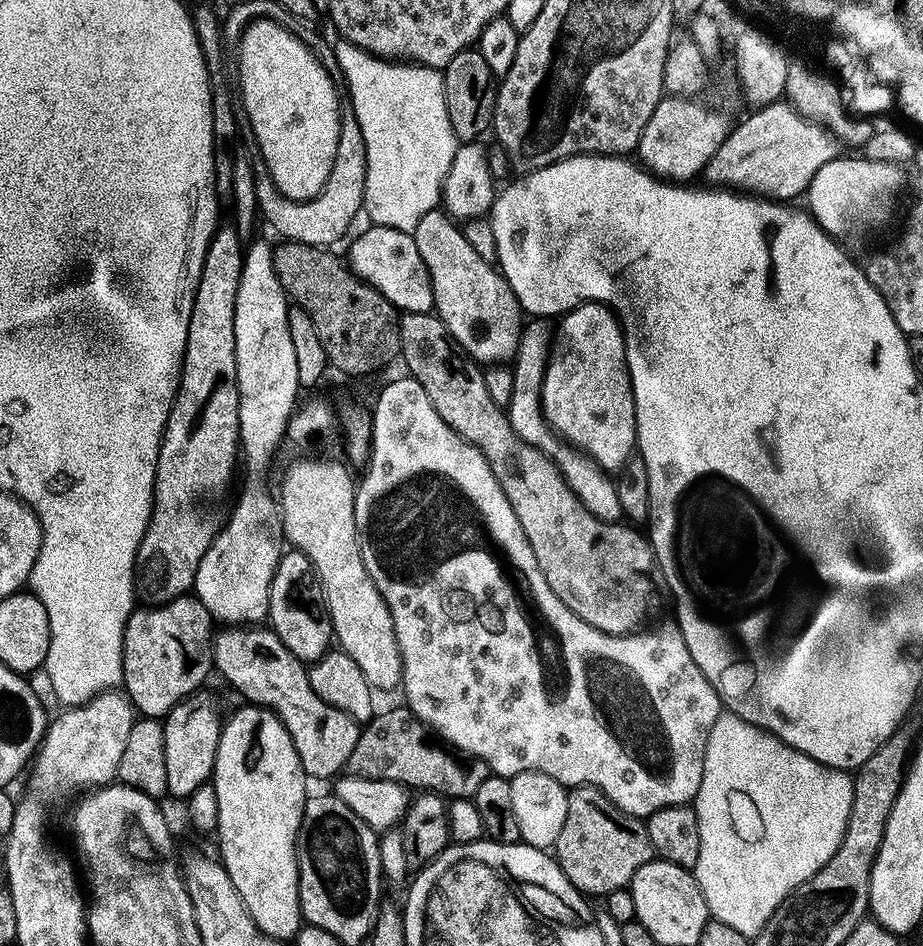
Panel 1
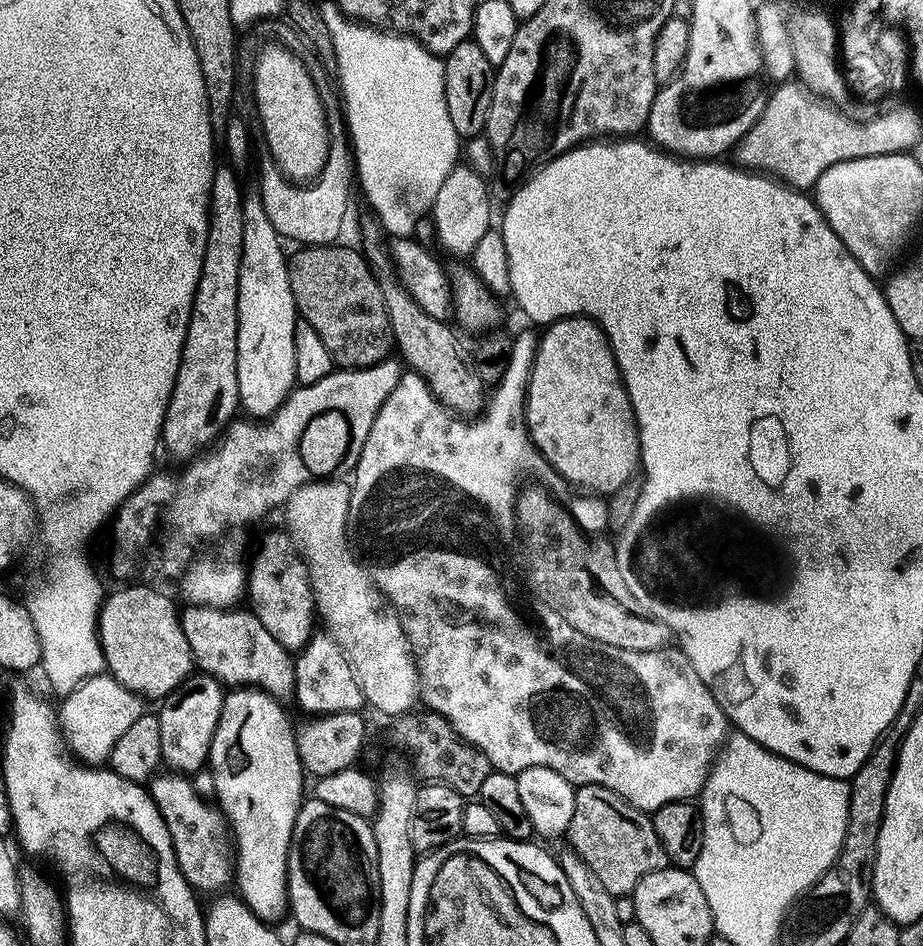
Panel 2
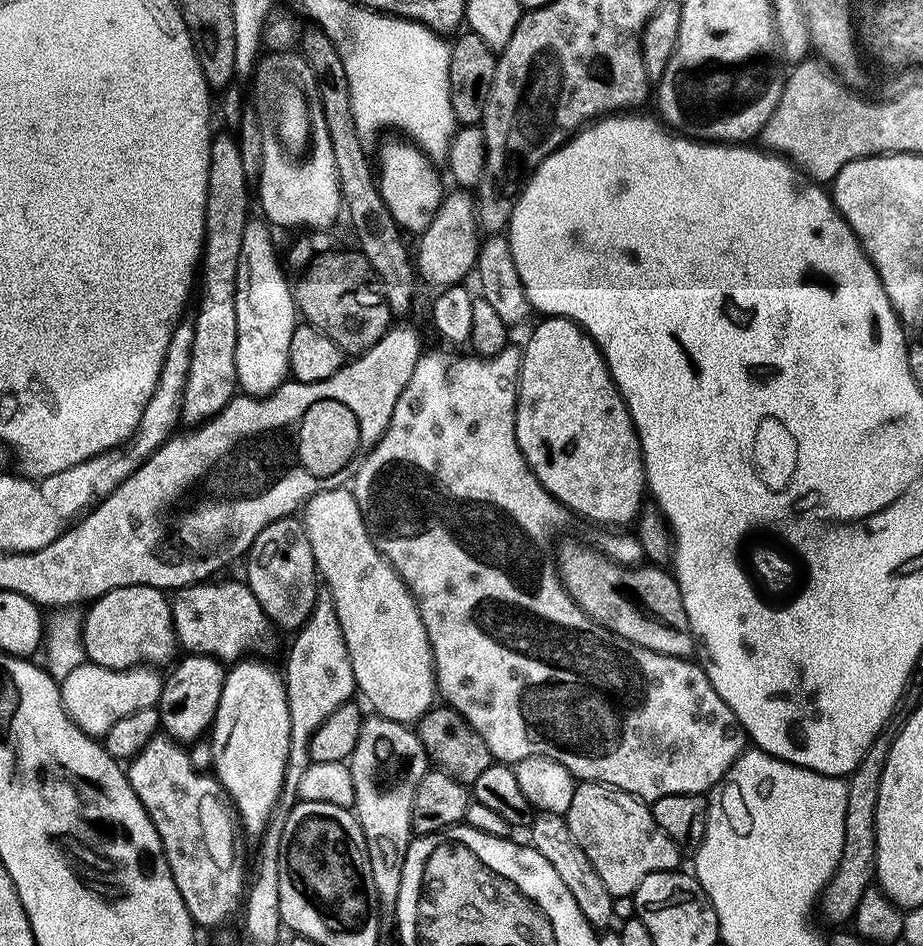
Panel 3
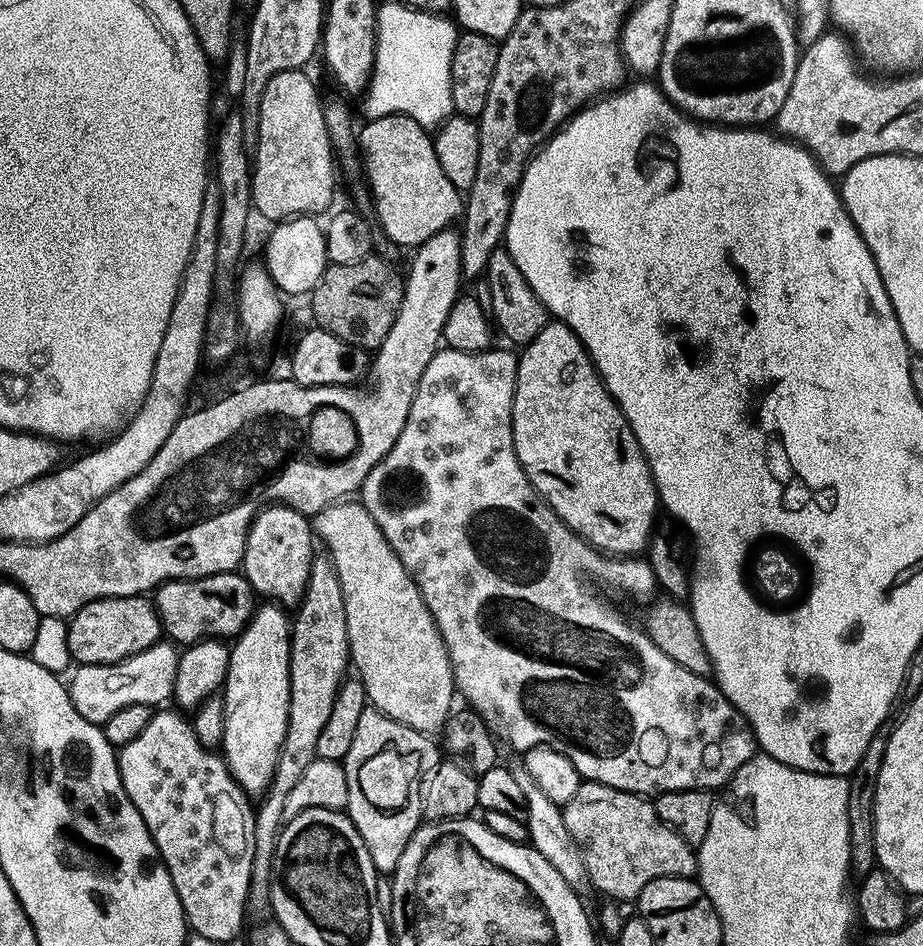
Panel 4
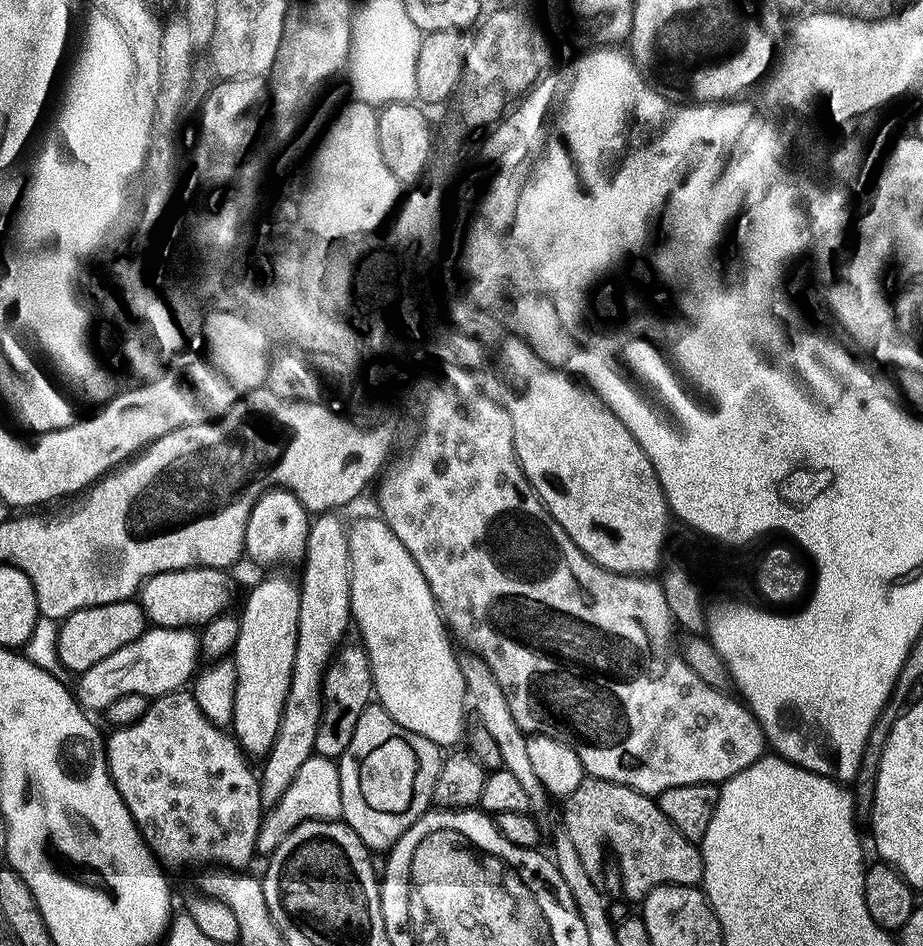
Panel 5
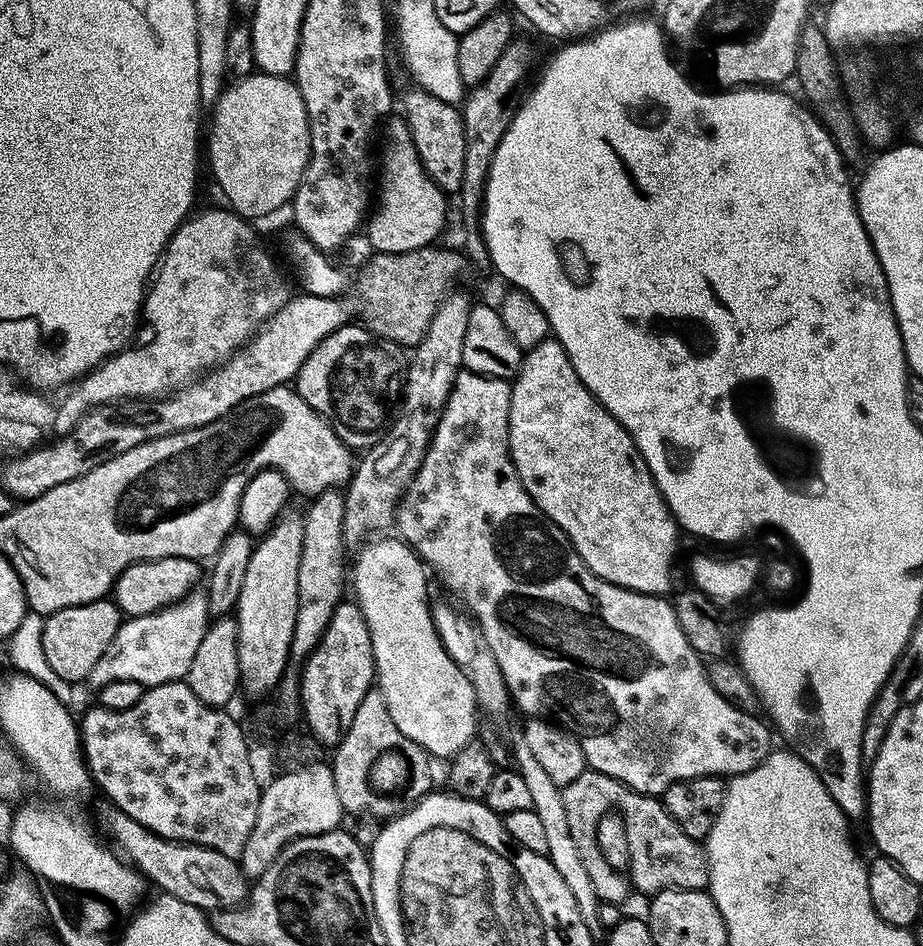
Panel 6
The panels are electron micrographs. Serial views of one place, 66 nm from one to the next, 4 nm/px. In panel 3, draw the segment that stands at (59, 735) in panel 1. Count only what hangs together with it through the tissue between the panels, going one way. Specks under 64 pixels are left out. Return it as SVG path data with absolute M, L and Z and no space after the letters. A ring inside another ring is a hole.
M91 662L79 664L70 674L59 681L60 697L69 718L84 731L87 736L102 738L126 714L134 714L134 710L155 708L160 702L160 691L164 688L164 680L157 669L152 666L135 668L103 668Z

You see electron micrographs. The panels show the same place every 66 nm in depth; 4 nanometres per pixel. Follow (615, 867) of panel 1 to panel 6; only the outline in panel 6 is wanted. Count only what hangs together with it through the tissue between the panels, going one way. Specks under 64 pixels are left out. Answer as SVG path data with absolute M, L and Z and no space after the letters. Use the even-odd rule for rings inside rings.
M585 770L585 772L583 774L581 774L581 776L578 777L578 779L576 779L574 781L574 783L567 785L566 795L565 795L565 798L564 798L564 804L565 804L566 807L568 807L568 819L572 821L573 825L576 825L576 827L573 827L573 829L572 829L572 837L574 838L574 842L578 846L578 850L582 854L582 862L586 862L586 874L590 874L590 882L594 885L594 894L598 894L598 898L603 903L619 904L619 905L623 905L625 903L624 899L626 899L627 896L628 896L628 884L627 884L626 881L624 881L624 877L626 877L626 876L629 876L629 878L632 879L632 884L633 884L634 887L637 888L638 891L648 892L647 894L655 894L657 892L665 892L665 890L668 889L668 888L681 888L682 890L704 890L704 889L707 889L707 886L708 886L708 853L706 851L705 845L703 843L701 843L701 841L699 841L699 840L695 840L694 838L690 838L690 834L686 834L686 830L682 830L682 826L678 826L678 822L674 822L674 818L670 818L670 814L668 813L668 811L666 811L666 809L664 809L663 799L657 798L655 796L648 796L648 795L645 794L645 792L635 792L635 790L633 788L627 788L627 786L625 784L622 784L622 783L620 783L620 781L615 780L614 778L610 778L609 776L607 776L606 774L602 774L601 772L593 772L591 770ZM613 810L619 812L621 818L623 818L624 822L625 822L627 845L629 847L629 862L628 862L628 866L627 866L627 869L626 869L626 876L625 876L625 873L623 871L616 871L616 870L612 869L610 864L606 862L606 859L602 856L602 854L599 853L599 848L596 845L596 837L595 837L593 829L592 829L592 827L595 824L598 823L598 821L602 818L603 815L605 815L607 812L611 812Z

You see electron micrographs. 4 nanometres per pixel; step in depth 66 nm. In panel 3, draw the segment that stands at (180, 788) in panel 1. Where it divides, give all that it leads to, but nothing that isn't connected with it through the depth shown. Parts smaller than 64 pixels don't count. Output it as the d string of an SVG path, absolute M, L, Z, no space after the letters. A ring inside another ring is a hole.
M195 654L181 655L171 668L172 673L166 676L164 688L160 691L160 726L173 740L188 746L201 739L212 727L218 710L218 698L222 698L226 668L213 656Z

